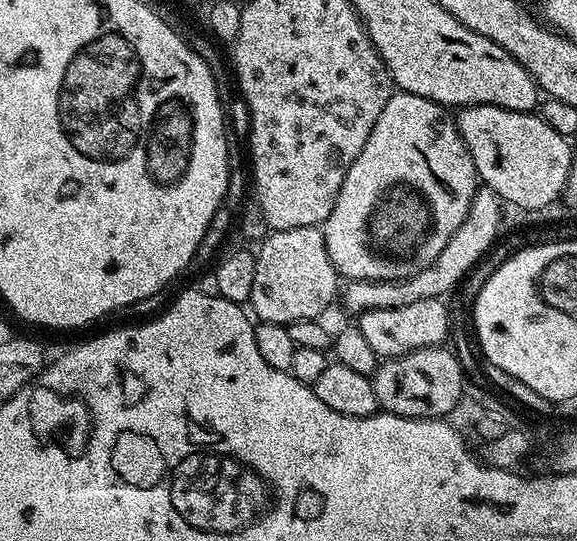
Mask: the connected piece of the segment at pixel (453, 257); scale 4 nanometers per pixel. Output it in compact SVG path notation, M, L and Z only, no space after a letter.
M480 186L476 190L473 201L469 205L469 213L465 221L449 237L445 249L441 249L439 256L428 267L415 272L407 279L395 281L376 281L373 279L356 279L348 282L343 303L354 313L372 311L373 309L397 309L401 305L413 305L413 301L425 301L426 299L443 299L450 291L454 292L462 283L463 278L471 272L474 263L480 262L483 255L495 243L495 234L501 230L504 204L497 193L493 193L488 187Z

